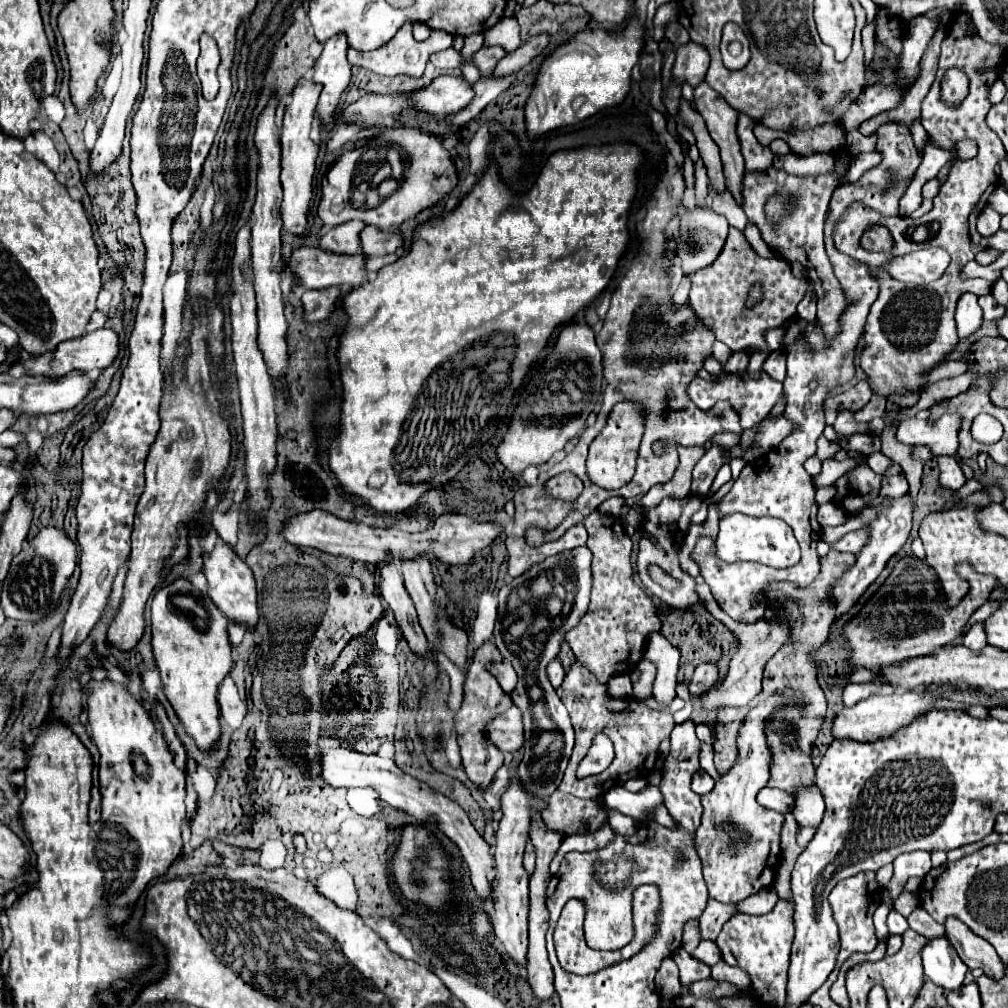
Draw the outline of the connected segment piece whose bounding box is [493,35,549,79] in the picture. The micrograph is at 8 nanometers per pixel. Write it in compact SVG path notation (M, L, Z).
M537 35L537 37L531 37L527 43L523 43L519 49L507 53L495 67L493 71L493 77L499 79L499 77L507 77L507 75L513 75L517 73L519 69L523 69L525 65L529 65L549 43L549 37L547 35Z

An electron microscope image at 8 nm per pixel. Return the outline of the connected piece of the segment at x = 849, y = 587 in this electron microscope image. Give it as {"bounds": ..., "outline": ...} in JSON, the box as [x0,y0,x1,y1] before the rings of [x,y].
{"bounds":[829,497,913,617],"outline":[[[909,497],[893,499],[893,505],[885,511],[881,511],[881,515],[873,523],[869,523],[871,539],[865,545],[865,549],[861,549],[861,553],[857,555],[857,563],[841,579],[831,583],[831,587],[829,587],[829,593],[837,601],[837,617],[841,613],[845,613],[865,593],[865,589],[877,579],[877,575],[881,573],[881,569],[885,567],[889,557],[895,555],[905,545],[905,541],[909,537],[909,531],[911,531],[911,513],[913,513],[913,505],[911,505]]]}

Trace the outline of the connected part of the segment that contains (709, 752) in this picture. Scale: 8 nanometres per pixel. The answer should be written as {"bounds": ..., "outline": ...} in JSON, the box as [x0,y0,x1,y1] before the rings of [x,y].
{"bounds":[700,743,720,781],"outline":[[[702,743],[701,747],[701,753],[700,753],[700,765],[701,768],[711,777],[717,781],[720,778],[720,775],[717,773],[717,770],[715,769],[715,765],[713,762],[713,756],[714,756],[714,751],[712,745]]]}

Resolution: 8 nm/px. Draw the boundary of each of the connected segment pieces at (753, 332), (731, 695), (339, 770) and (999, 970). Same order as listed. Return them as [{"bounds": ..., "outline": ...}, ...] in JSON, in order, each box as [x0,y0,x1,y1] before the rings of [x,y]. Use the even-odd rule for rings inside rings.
[{"bounds":[689,227,807,351],"outline":[[[730,227],[725,245],[723,245],[721,253],[717,255],[717,259],[711,265],[707,265],[705,269],[699,269],[697,273],[693,273],[693,277],[691,277],[693,287],[689,293],[689,305],[697,313],[697,317],[701,317],[715,331],[715,337],[719,341],[723,341],[729,349],[733,349],[733,351],[741,351],[747,347],[763,349],[765,347],[765,333],[781,327],[787,319],[797,315],[797,305],[807,291],[807,281],[793,277],[791,265],[783,257],[773,253],[771,259],[765,259],[749,245],[749,241],[745,237],[739,235],[738,229]],[[755,285],[761,287],[763,299],[759,303],[755,303],[753,307],[747,307],[747,295],[749,295],[751,287],[755,287]]]},{"bounds":[696,583,791,713],"outline":[[[705,583],[696,584],[699,601],[704,608],[709,611],[712,616],[719,619],[724,625],[727,625],[741,641],[741,649],[733,655],[729,664],[729,673],[727,677],[719,683],[713,685],[709,691],[705,691],[703,695],[699,695],[699,703],[703,711],[709,713],[717,713],[721,707],[741,707],[741,705],[749,705],[751,699],[755,699],[761,693],[761,679],[763,679],[763,669],[765,663],[771,655],[775,655],[791,637],[791,625],[789,623],[779,623],[779,621],[757,621],[753,625],[741,625],[731,619],[725,612],[721,610],[713,598],[710,588]]]},{"bounds":[319,747,495,913],"outline":[[[331,747],[331,749],[321,749],[319,751],[319,767],[321,773],[319,777],[331,785],[331,787],[343,787],[343,789],[353,789],[353,787],[371,787],[379,793],[379,799],[385,801],[387,805],[401,809],[405,813],[409,813],[411,817],[415,817],[419,823],[425,823],[427,819],[431,819],[431,823],[435,823],[453,843],[457,843],[457,847],[461,849],[467,865],[469,865],[469,873],[471,873],[471,883],[475,893],[479,895],[479,899],[483,903],[489,905],[489,911],[493,913],[493,897],[491,897],[491,887],[493,881],[489,875],[495,873],[493,869],[493,851],[489,847],[489,843],[475,831],[475,827],[471,825],[467,813],[451,799],[447,799],[445,795],[433,791],[427,783],[413,779],[411,775],[403,773],[393,759],[383,759],[375,753],[365,755],[365,753],[357,753],[353,749],[345,749],[345,747]]]},{"bounds":[945,917,1005,979],"outline":[[[947,917],[945,935],[969,969],[981,967],[989,977],[997,977],[997,979],[1003,977],[1005,971],[997,951],[989,945],[989,941],[985,941],[983,937],[977,937],[965,923],[957,921],[955,917]]]}]

